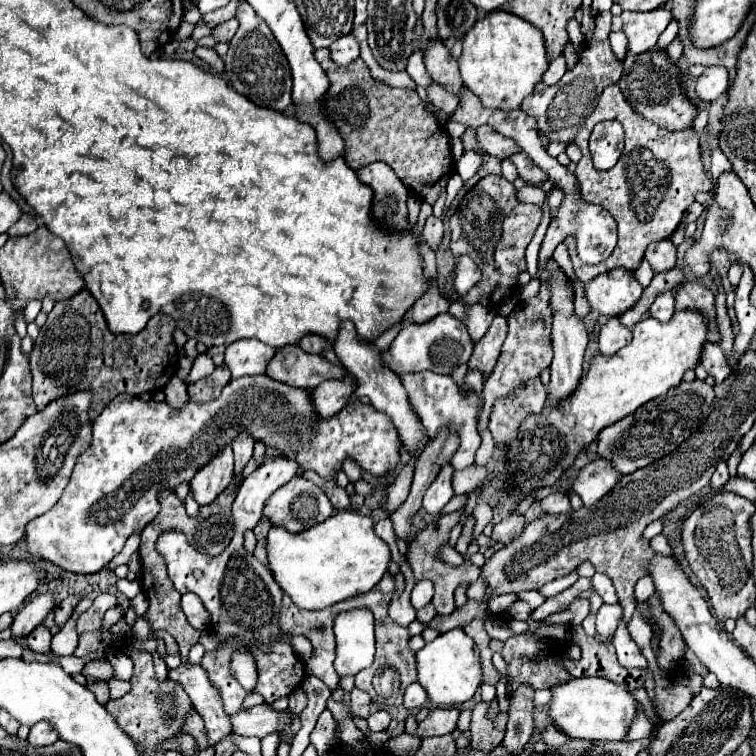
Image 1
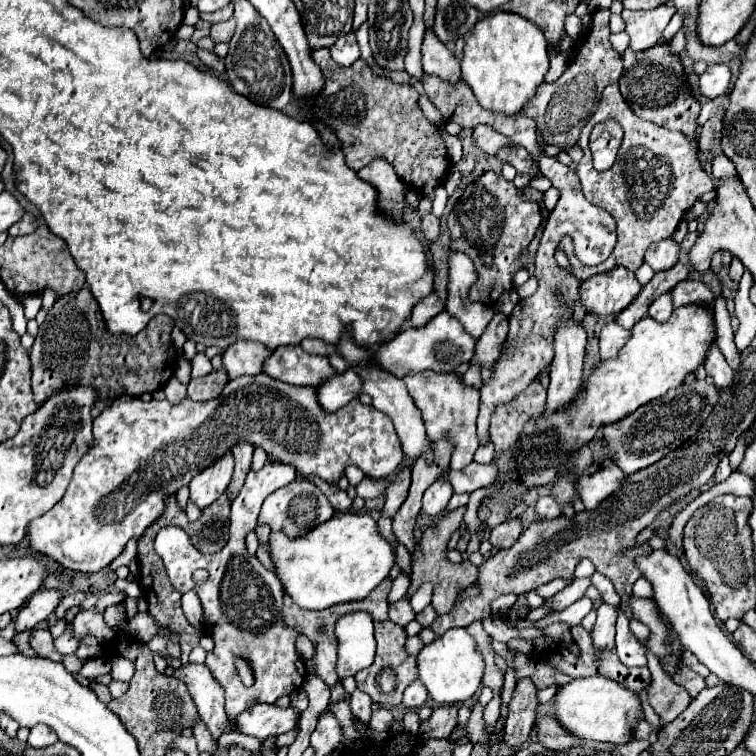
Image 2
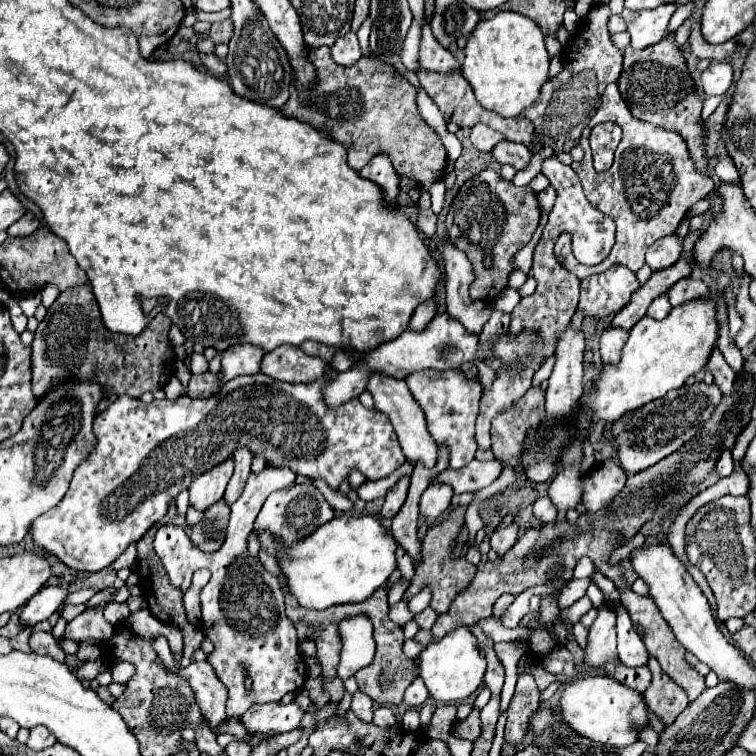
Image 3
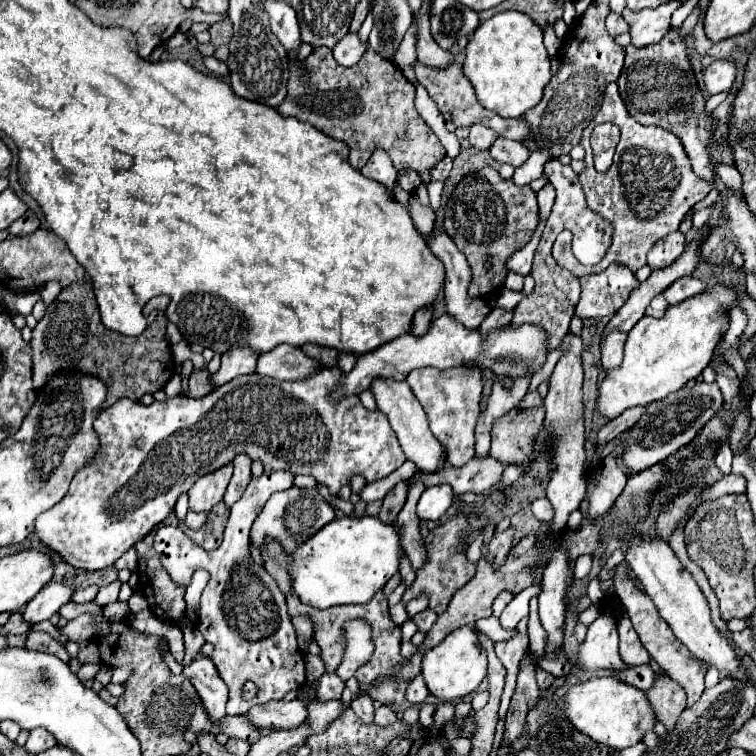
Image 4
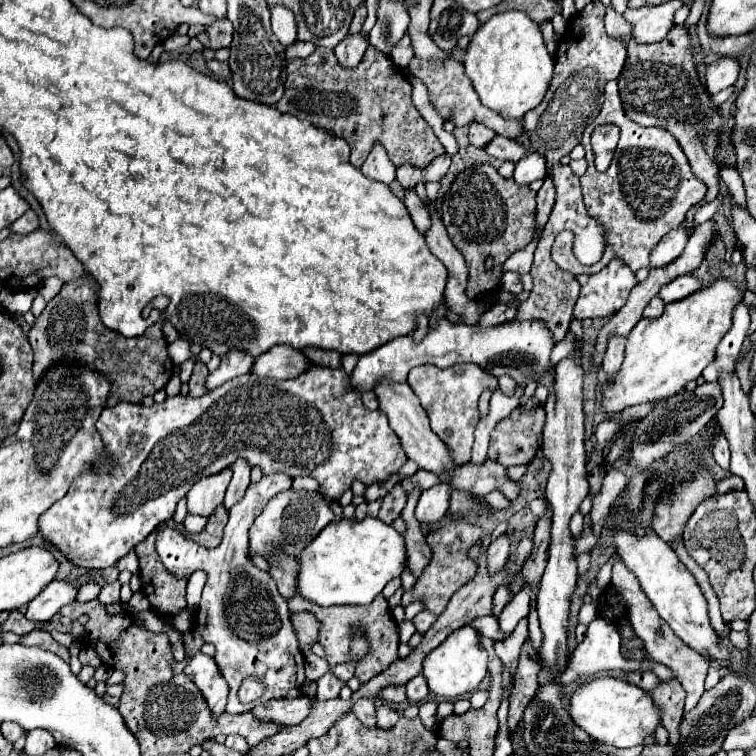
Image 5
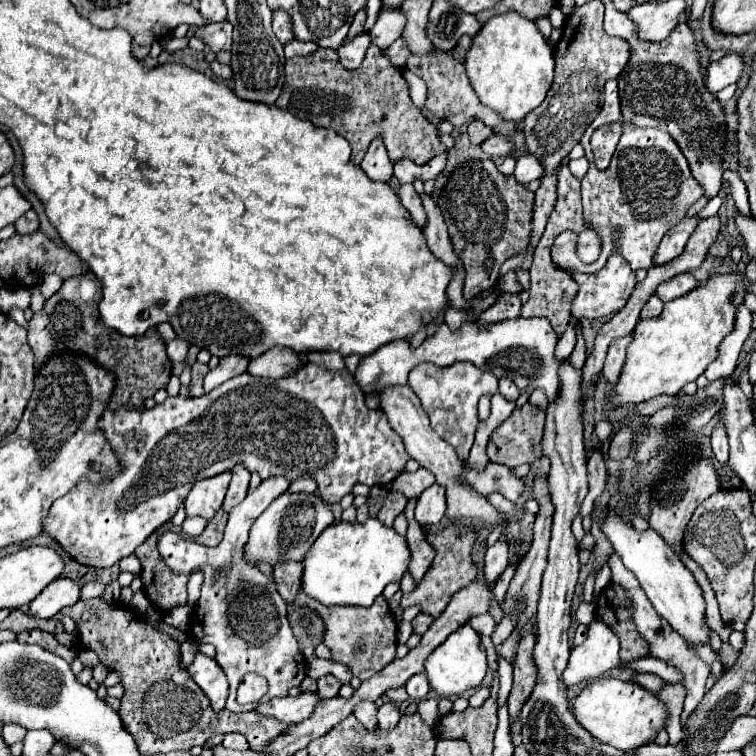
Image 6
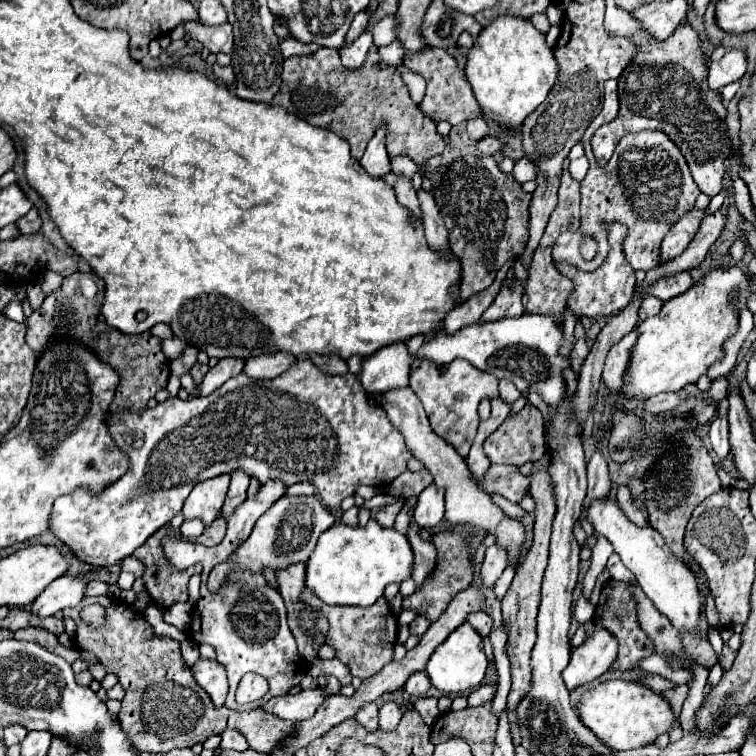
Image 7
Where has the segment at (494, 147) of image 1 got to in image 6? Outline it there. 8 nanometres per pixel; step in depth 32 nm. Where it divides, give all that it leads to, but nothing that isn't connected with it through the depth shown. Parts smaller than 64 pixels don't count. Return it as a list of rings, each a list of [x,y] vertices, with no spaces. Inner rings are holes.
[[[472,120],[472,122],[468,124],[468,136],[470,136],[470,142],[476,144],[476,146],[480,146],[482,142],[486,142],[492,134],[494,134],[492,128],[488,128],[486,124],[482,124],[480,120]]]

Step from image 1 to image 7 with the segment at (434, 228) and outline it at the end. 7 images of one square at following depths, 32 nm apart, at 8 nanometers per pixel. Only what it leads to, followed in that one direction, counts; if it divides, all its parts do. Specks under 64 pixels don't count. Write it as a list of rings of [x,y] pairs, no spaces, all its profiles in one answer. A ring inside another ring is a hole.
[[[396,178],[396,184],[394,184],[394,190],[396,190],[396,198],[400,200],[402,206],[406,206],[414,218],[422,220],[422,210],[420,210],[420,202],[418,202],[418,196],[416,196],[416,190],[412,186],[410,180],[404,180],[404,178]]]

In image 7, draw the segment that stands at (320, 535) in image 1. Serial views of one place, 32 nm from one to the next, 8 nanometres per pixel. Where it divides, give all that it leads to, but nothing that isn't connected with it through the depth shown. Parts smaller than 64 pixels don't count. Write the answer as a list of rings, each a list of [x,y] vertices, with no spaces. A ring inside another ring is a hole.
[[[368,520],[368,524],[362,528],[362,526],[346,526],[346,524],[334,524],[332,528],[328,528],[326,532],[322,532],[322,536],[318,538],[318,542],[316,542],[316,548],[314,548],[314,552],[310,554],[310,558],[306,560],[306,588],[312,592],[312,594],[316,594],[324,604],[342,604],[342,606],[372,606],[382,594],[384,594],[384,588],[390,584],[390,582],[402,582],[402,580],[406,580],[406,578],[410,578],[412,576],[412,552],[410,552],[412,548],[410,548],[410,544],[408,544],[408,540],[406,540],[406,536],[404,534],[398,534],[394,528],[382,528],[376,520]]]

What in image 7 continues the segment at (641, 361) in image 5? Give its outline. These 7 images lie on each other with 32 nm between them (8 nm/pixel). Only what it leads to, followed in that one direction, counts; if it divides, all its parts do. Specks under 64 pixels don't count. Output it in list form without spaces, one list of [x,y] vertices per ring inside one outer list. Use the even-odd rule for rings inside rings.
[[[738,266],[728,270],[714,268],[710,270],[698,284],[694,284],[684,296],[676,296],[676,300],[668,300],[662,306],[662,312],[654,318],[646,318],[638,322],[638,338],[630,352],[628,372],[624,374],[624,386],[620,388],[624,400],[646,400],[660,392],[678,392],[686,384],[696,382],[702,374],[706,374],[708,366],[722,358],[722,344],[738,330],[738,312],[746,306],[746,298],[750,294],[750,278]]]

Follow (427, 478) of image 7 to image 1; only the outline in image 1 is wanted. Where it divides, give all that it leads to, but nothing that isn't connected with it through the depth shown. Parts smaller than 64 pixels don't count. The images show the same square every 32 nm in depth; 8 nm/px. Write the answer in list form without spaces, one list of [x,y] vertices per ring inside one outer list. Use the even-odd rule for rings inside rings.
[[[476,464],[472,468],[454,472],[454,478],[452,478],[456,494],[468,494],[478,484],[484,484],[484,482],[486,482],[486,468],[484,466],[476,466]]]

